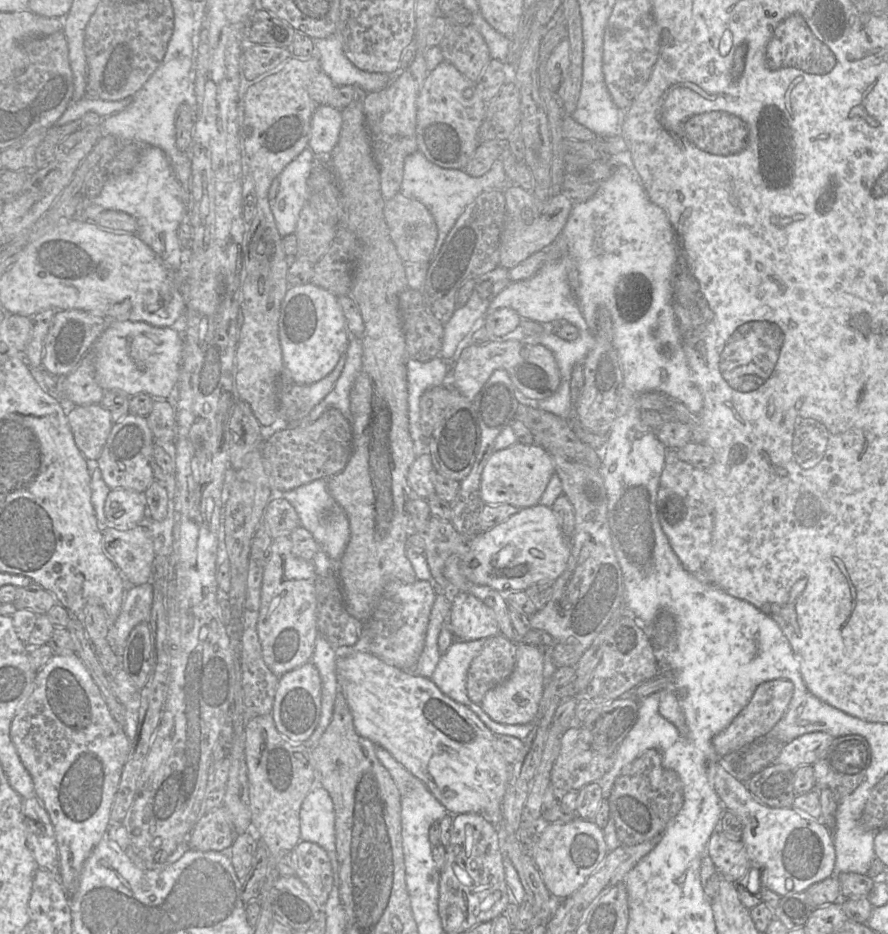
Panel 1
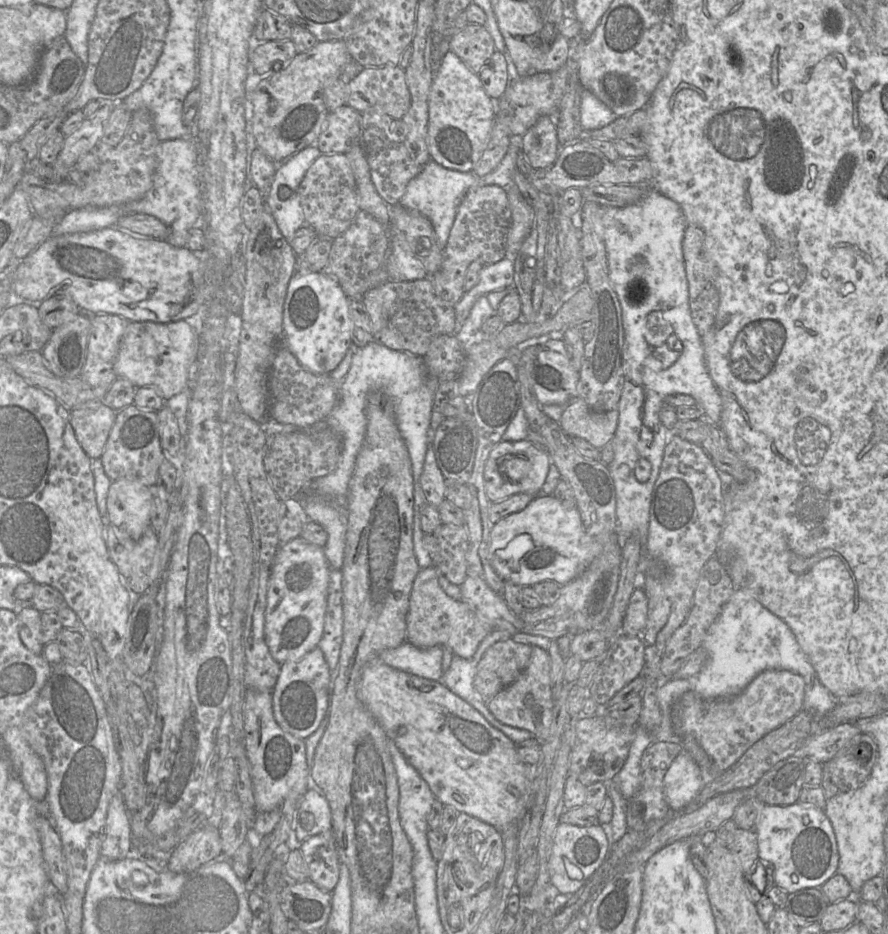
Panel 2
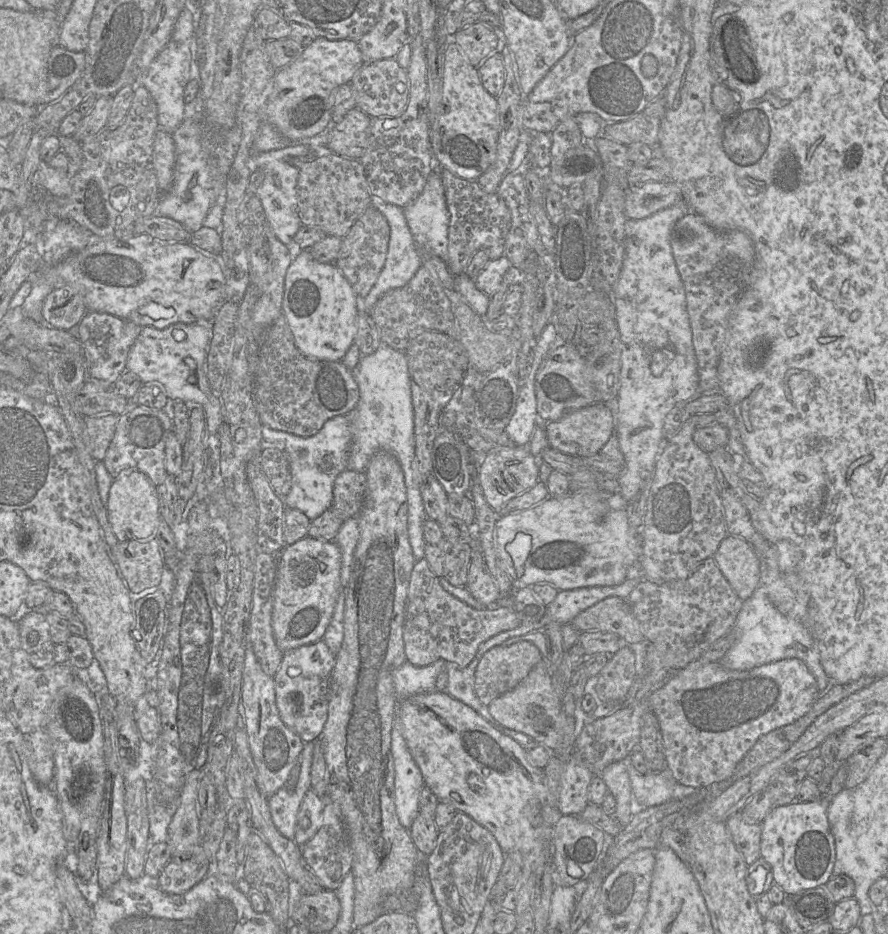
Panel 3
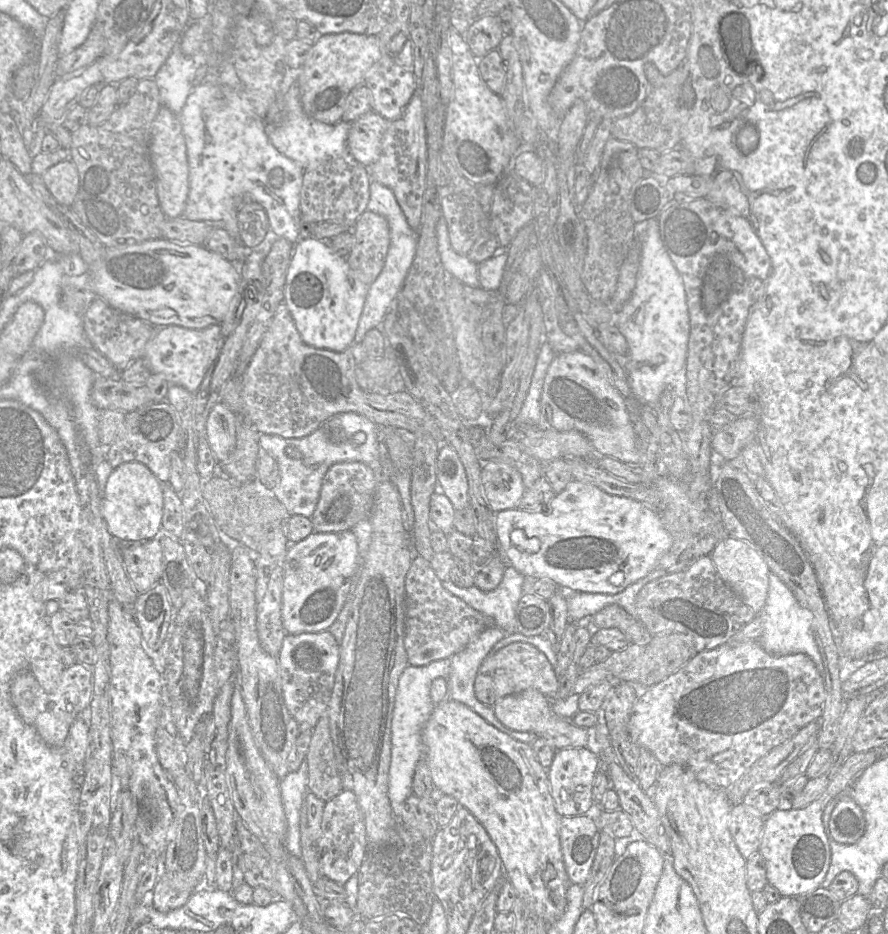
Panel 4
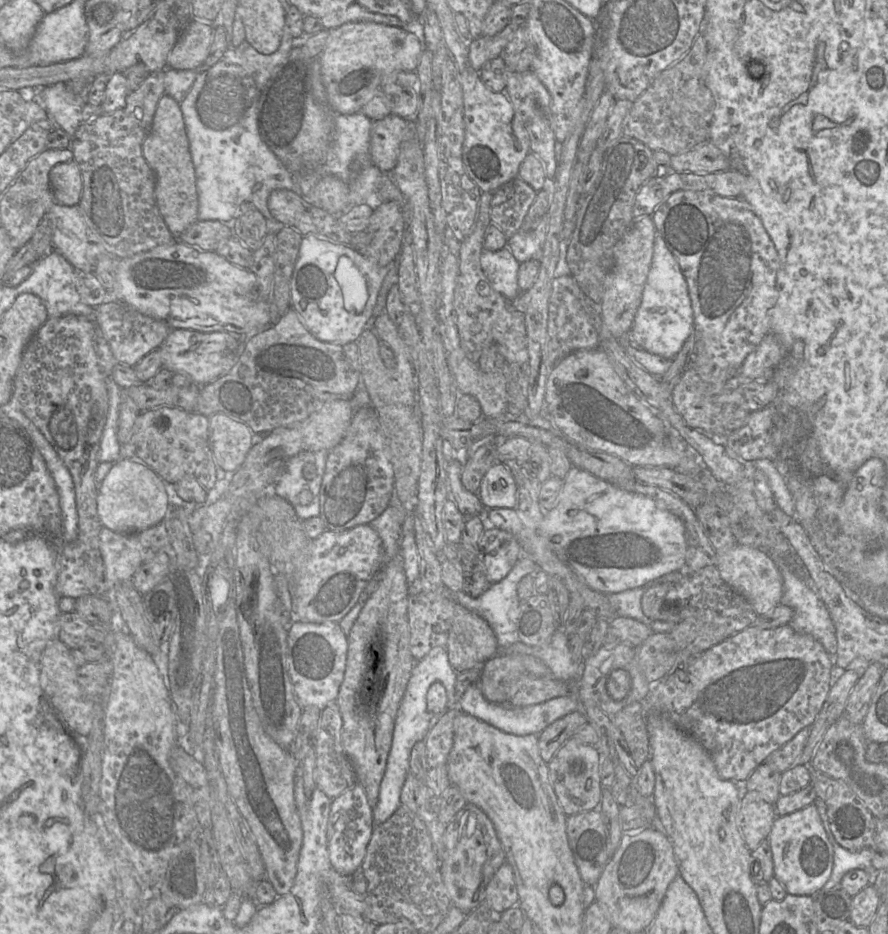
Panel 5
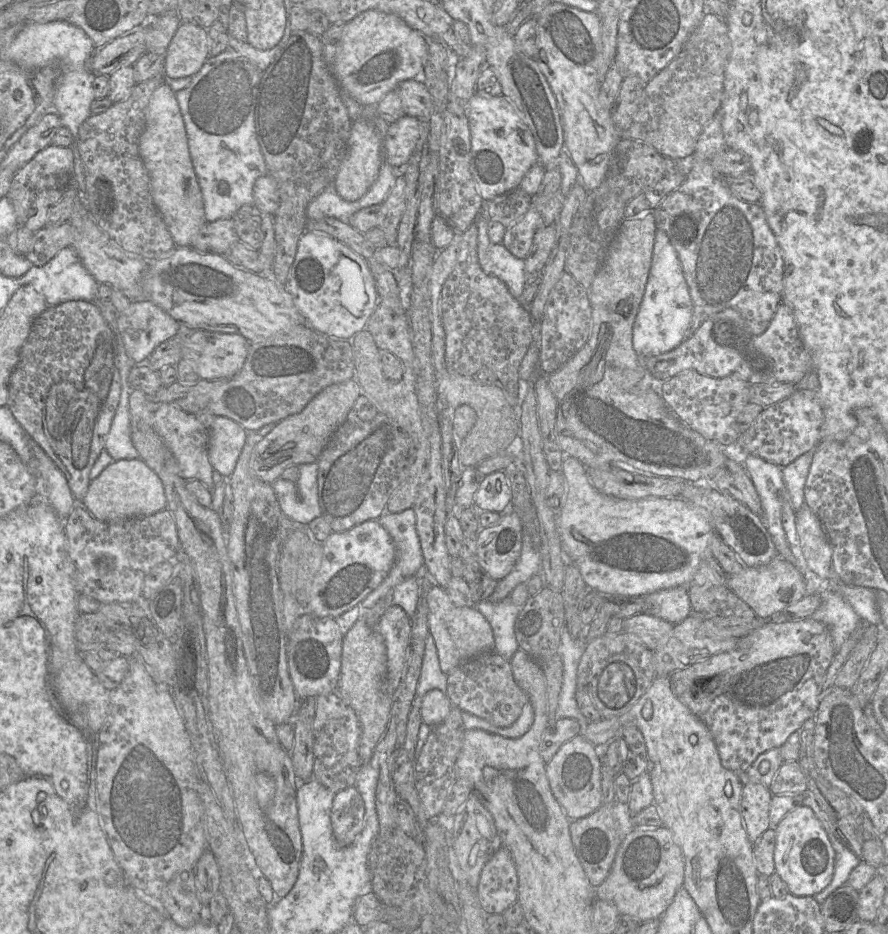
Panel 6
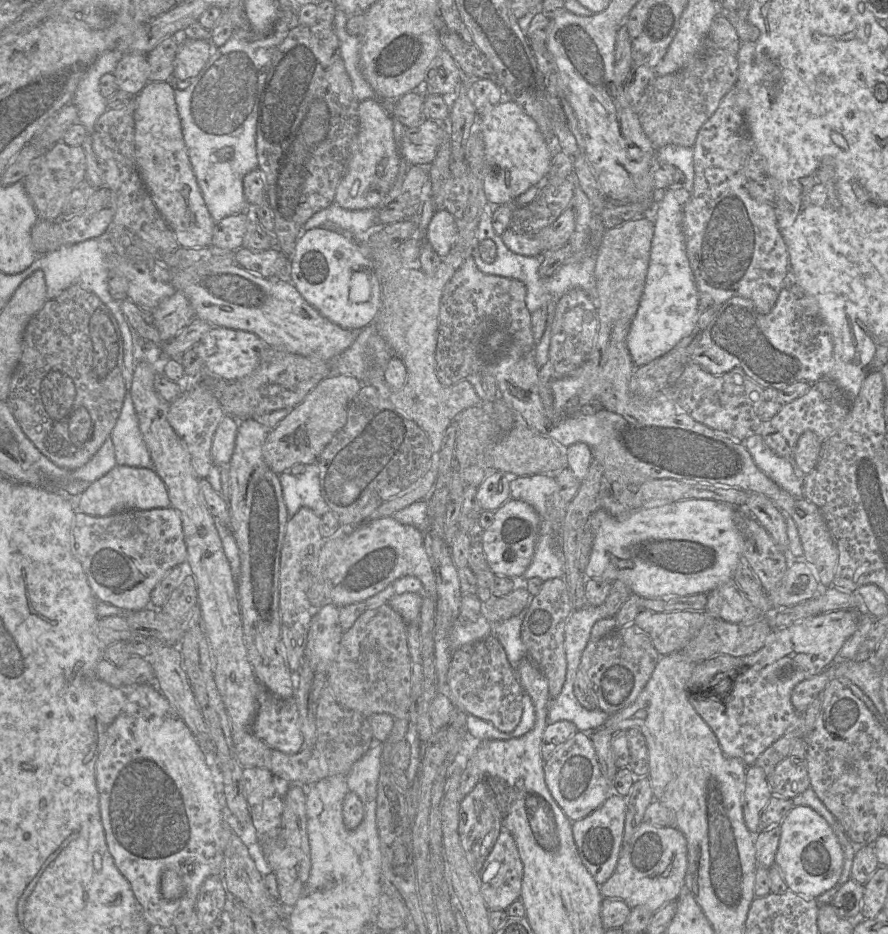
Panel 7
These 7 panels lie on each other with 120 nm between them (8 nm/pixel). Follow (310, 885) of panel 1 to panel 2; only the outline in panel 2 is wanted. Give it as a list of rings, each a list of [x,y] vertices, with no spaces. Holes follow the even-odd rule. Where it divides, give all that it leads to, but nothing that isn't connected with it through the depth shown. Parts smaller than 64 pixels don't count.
[[[332,830],[302,842],[299,849],[309,869],[311,882],[332,892],[339,880],[339,854]]]

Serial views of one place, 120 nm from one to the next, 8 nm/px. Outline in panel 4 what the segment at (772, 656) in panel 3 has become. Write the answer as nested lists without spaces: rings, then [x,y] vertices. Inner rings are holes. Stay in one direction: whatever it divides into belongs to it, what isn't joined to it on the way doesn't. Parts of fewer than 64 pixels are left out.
[[[769,573],[769,588],[766,604],[760,613],[763,632],[758,643],[769,653],[787,655],[803,653],[809,656],[823,676],[823,660],[812,633],[813,614],[803,607],[788,586],[774,573]]]

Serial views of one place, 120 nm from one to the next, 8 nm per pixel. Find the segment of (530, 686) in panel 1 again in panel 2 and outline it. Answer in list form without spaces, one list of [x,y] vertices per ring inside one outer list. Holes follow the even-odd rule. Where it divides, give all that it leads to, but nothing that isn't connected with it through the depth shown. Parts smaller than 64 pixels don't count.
[[[533,646],[525,670],[513,683],[496,694],[487,703],[487,708],[502,724],[529,731],[535,739],[544,742],[550,734],[552,710],[555,703],[552,697],[550,670],[549,653],[538,646]]]

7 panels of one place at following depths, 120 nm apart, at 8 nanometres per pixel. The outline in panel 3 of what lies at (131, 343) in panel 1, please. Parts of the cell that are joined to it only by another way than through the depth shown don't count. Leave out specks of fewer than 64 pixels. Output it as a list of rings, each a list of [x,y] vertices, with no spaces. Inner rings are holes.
[[[209,322],[176,323],[163,329],[142,327],[129,351],[126,368],[137,374],[143,384],[152,381],[162,384],[169,400],[201,405],[206,415],[208,432],[217,434],[223,423],[222,399],[219,393],[211,389],[205,372],[211,339],[212,328]]]

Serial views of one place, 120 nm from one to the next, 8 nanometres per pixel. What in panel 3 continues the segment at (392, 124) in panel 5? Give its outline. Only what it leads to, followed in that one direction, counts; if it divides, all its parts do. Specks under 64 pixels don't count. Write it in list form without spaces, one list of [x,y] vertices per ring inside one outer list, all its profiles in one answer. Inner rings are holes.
[[[355,107],[339,123],[332,123],[326,131],[326,147],[340,156],[360,160],[369,137],[371,117]]]

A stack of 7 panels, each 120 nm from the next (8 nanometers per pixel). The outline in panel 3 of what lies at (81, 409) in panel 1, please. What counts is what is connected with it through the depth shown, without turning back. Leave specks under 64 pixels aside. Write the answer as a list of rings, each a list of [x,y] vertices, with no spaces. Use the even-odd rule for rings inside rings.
[[[106,413],[101,416],[85,417],[85,443],[94,460],[104,459],[114,436],[119,416]]]

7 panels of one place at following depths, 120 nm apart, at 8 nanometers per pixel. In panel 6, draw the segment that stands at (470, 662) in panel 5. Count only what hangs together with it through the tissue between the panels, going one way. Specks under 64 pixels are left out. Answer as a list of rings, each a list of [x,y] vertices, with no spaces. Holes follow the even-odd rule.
[[[437,584],[430,587],[427,592],[429,631],[433,635],[441,670],[445,674],[455,669],[462,662],[480,654],[494,651],[494,634],[490,623],[475,607],[458,607],[450,599],[447,591]]]

